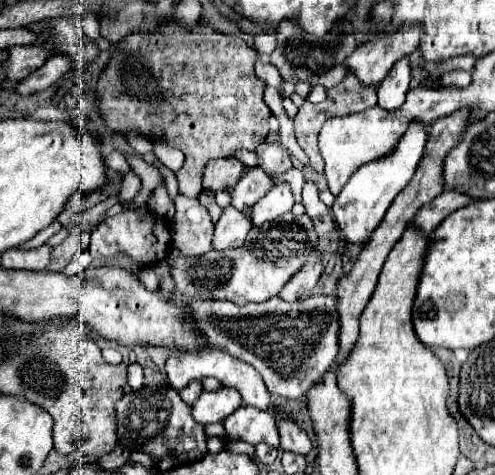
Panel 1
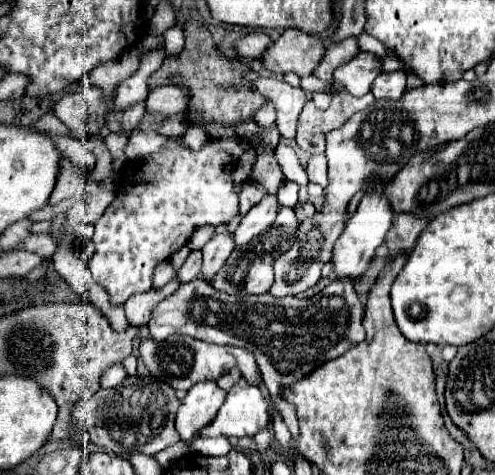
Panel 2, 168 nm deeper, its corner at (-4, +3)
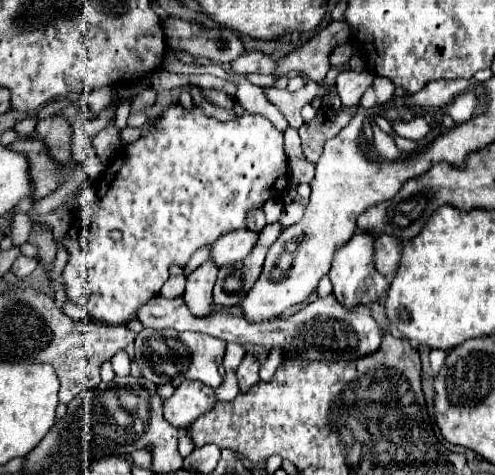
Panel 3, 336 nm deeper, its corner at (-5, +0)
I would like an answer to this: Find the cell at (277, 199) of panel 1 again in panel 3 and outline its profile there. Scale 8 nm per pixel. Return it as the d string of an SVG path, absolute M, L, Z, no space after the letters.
M250 229L226 233L212 243L210 259L212 259L212 263L216 263L216 267L242 261L256 245L256 239L258 239L258 235Z

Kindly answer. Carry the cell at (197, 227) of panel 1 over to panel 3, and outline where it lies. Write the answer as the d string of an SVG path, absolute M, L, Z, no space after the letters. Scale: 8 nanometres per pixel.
M184 275L170 277L170 279L162 285L160 295L162 295L162 297L168 297L168 299L180 297L180 295L182 295L182 291L184 291L184 285L186 285L186 277L184 277Z

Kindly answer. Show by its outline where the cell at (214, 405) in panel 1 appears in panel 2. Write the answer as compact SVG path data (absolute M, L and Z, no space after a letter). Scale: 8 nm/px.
M201 382L187 392L175 420L175 428L181 434L183 442L191 440L195 432L213 422L215 414L225 402L225 396L227 392L221 390L217 382Z

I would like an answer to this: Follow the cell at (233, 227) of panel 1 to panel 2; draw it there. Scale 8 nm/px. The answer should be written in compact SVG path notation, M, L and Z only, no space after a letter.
M223 232L223 234L215 234L205 246L203 246L203 268L201 268L201 276L203 278L213 278L217 274L217 270L223 266L223 262L227 260L227 256L233 252L235 244L233 244L233 234Z

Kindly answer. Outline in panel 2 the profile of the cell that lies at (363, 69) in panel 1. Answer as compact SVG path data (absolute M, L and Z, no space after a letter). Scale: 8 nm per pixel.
M359 52L343 66L335 68L335 82L341 84L353 96L365 96L371 92L373 80L383 74L381 60L371 52Z

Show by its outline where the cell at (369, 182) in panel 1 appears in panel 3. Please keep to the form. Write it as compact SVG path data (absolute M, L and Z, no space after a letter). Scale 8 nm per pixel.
M358 231L346 243L346 247L344 245L338 247L334 255L334 263L328 277L332 281L338 303L342 303L346 309L354 309L358 305L370 305L388 289L388 281L374 269L374 239L376 237Z

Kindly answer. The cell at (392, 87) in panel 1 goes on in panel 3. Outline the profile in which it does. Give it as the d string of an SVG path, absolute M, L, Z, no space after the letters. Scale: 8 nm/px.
M376 77L376 79L374 79L374 85L372 85L372 91L374 91L376 103L386 103L386 101L390 101L392 95L394 95L394 83L392 83L390 79Z

